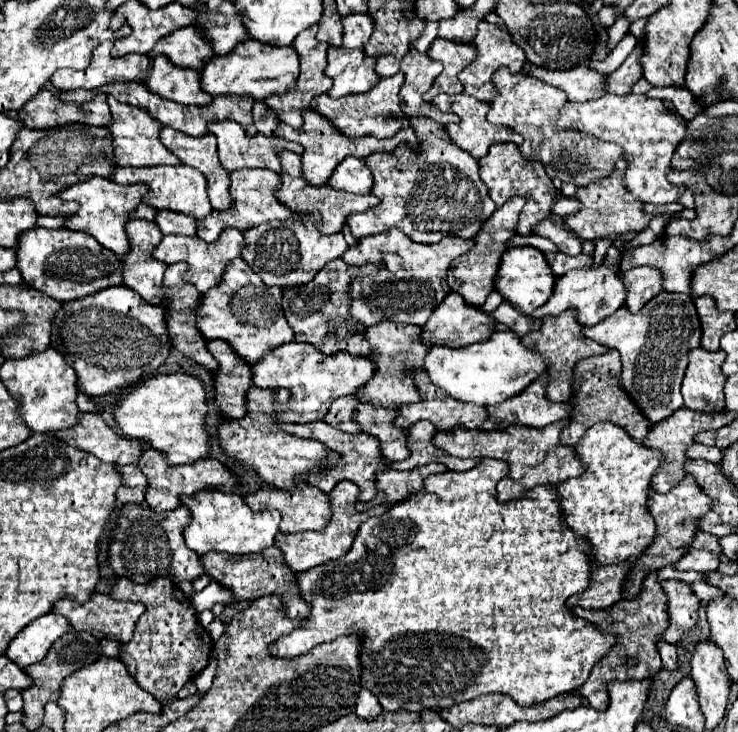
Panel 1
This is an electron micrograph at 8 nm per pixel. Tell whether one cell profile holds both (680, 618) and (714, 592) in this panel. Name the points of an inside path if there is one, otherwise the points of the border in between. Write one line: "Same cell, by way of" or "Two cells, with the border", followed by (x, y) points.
Two cells, with the border (690, 583), (693, 592), (695, 592), (697, 598), (699, 598), (701, 602)

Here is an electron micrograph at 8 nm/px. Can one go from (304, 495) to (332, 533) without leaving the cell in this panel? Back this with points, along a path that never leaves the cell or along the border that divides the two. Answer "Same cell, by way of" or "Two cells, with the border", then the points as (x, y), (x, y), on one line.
Two cells, with the border (280, 533), (294, 534), (306, 531), (323, 530), (323, 528), (327, 526), (327, 524), (331, 521), (332, 518), (332, 506), (329, 495)

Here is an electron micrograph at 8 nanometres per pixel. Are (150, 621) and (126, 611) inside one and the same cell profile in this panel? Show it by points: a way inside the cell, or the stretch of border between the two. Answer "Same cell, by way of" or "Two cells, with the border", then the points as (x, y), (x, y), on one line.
Two cells, with the border (110, 594), (113, 598), (120, 601), (138, 602), (141, 599), (145, 605), (145, 611), (135, 626), (131, 642), (127, 645), (122, 645)

